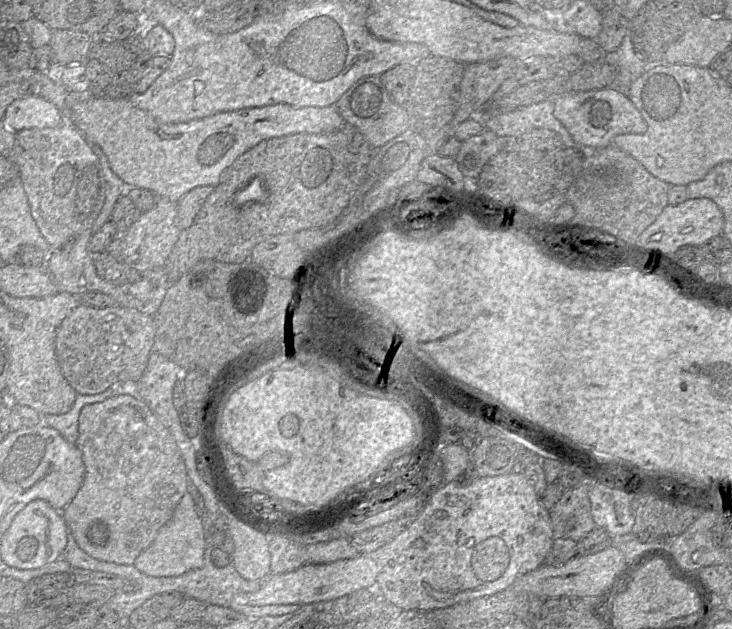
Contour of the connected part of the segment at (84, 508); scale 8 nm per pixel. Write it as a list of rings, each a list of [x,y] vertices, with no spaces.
[[[122,394],[87,404],[81,409],[79,437],[75,445],[82,454],[85,475],[76,496],[61,511],[68,530],[77,545],[91,557],[116,564],[134,564],[188,492],[186,466],[176,441],[142,399]]]

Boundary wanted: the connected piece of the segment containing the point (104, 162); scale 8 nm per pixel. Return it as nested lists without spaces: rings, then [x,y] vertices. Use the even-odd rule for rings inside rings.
[[[104,152],[103,154],[99,156],[99,161],[106,181],[106,198],[100,214],[91,228],[93,233],[98,231],[106,222],[112,221],[111,215],[117,199],[122,195],[128,195],[130,190],[135,188],[114,173],[107,155]]]

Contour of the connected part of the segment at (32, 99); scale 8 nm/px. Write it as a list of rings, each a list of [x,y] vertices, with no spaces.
[[[27,95],[6,109],[4,125],[13,132],[23,129],[56,128],[64,123],[64,114],[41,96]]]

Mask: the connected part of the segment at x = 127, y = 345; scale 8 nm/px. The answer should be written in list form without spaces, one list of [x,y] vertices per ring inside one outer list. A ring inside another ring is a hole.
[[[80,303],[61,323],[56,333],[56,358],[61,372],[77,394],[99,394],[118,381],[118,375],[126,370],[130,380],[138,381],[142,376],[155,339],[155,319],[136,309],[119,305],[96,308]]]

